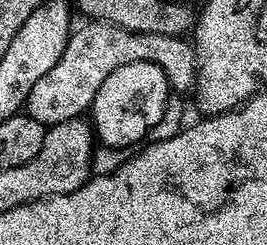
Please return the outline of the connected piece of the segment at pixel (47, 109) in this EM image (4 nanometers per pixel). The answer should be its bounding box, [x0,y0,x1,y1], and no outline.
[25,20,195,127]

